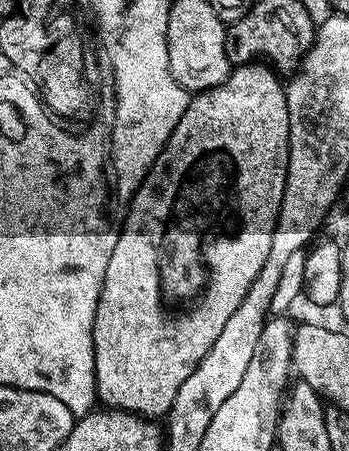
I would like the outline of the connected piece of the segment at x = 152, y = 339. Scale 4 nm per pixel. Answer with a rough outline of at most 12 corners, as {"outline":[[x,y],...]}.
{"outline":[[286,84],[190,98],[93,322],[97,398],[154,421],[273,248]]}

